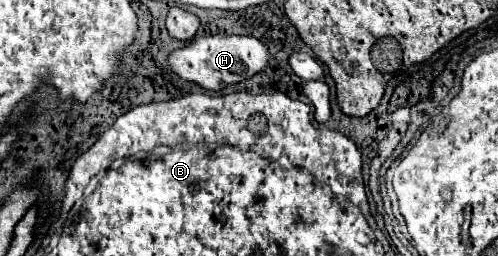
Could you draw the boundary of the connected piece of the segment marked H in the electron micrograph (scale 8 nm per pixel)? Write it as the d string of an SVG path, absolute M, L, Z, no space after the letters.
M196 35L190 45L176 49L168 55L168 65L174 75L184 81L196 83L208 91L220 91L226 85L240 83L260 73L268 65L268 47L256 37L238 37L238 35Z

